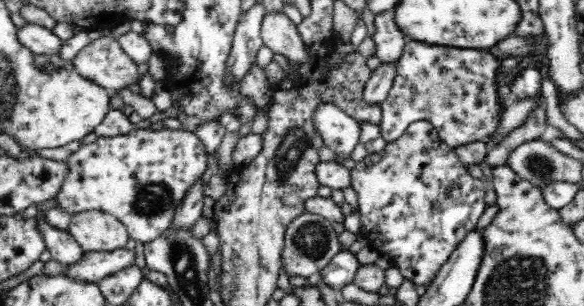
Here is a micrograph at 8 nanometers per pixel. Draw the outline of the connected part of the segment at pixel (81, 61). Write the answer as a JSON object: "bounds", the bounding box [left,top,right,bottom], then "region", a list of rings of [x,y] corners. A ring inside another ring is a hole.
{"bounds":[69,36,137,93],"region":[[[112,36],[92,40],[81,49],[69,69],[83,78],[113,93],[137,82],[137,66]]]}

